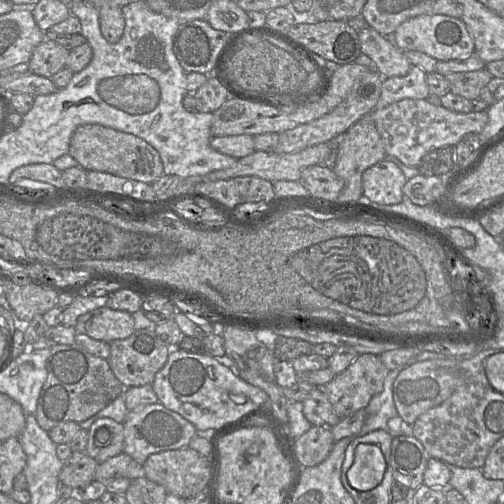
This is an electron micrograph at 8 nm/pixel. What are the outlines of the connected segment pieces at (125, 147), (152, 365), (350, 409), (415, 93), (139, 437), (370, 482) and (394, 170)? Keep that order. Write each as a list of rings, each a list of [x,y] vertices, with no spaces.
[[[84,124],[73,133],[68,152],[86,171],[107,172],[119,177],[151,184],[164,175],[158,151],[144,139],[100,124]]]
[[[153,328],[135,330],[128,338],[114,340],[109,344],[107,361],[126,388],[152,384],[172,350]]]
[[[359,354],[357,356],[357,358],[349,365],[349,367],[347,369],[345,369],[343,372],[335,375],[334,378],[329,383],[327,383],[325,386],[316,387],[316,388],[323,388],[323,391],[325,392],[330,403],[332,404],[332,407],[333,407],[335,414],[338,416],[339,419],[343,419],[343,418],[359,411],[360,409],[365,409],[365,407],[369,404],[369,402],[373,398],[373,396],[376,395],[382,389],[384,379],[385,379],[386,375],[388,374],[388,372],[389,372],[389,370],[384,366],[384,364],[382,363],[382,361],[379,358],[379,355]]]
[[[412,65],[405,76],[385,78],[376,108],[384,108],[404,99],[428,99],[430,92],[426,79],[427,73],[416,65]]]
[[[159,402],[130,411],[124,422],[124,428],[124,452],[142,465],[152,454],[188,447],[192,438],[197,435],[192,423]]]
[[[360,443],[354,452],[354,461],[347,472],[347,479],[357,491],[369,491],[383,480],[387,469],[381,449],[374,444]]]
[[[385,158],[363,172],[363,196],[381,205],[398,204],[403,199],[406,181],[396,163]]]

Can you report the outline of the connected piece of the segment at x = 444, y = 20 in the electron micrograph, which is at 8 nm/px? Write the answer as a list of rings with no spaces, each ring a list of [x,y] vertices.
[[[424,14],[403,22],[390,39],[402,51],[419,51],[438,61],[465,59],[475,52],[474,41],[461,18],[441,14]]]

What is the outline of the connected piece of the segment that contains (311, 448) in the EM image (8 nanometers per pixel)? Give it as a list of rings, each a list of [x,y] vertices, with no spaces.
[[[311,426],[294,440],[296,455],[304,468],[317,466],[330,454],[335,444],[331,427]]]

